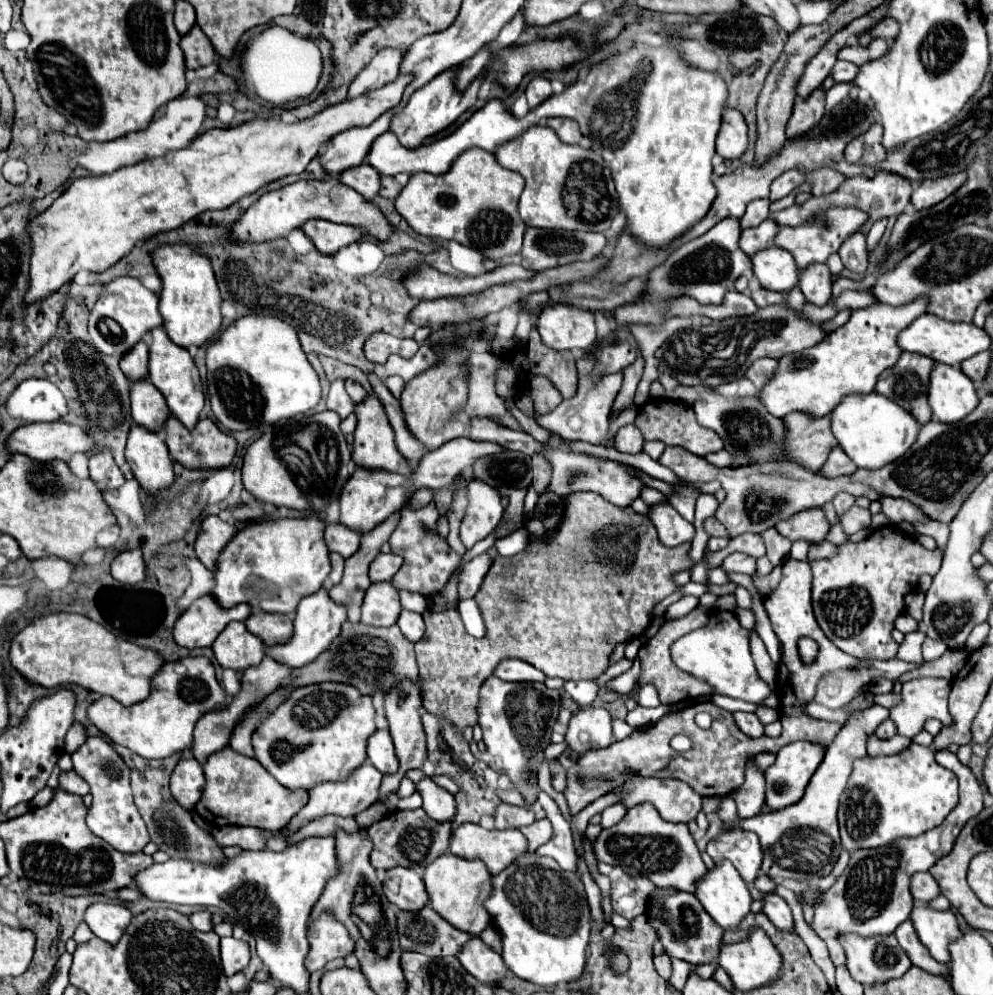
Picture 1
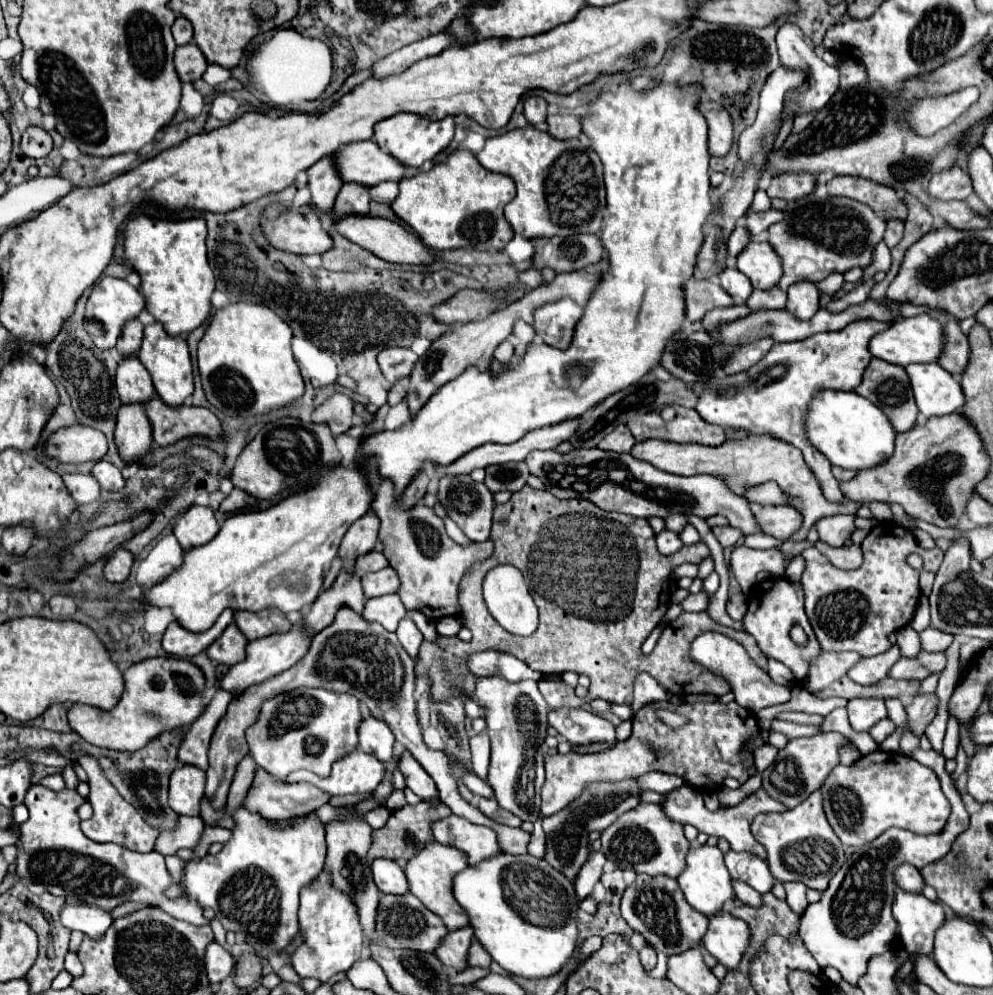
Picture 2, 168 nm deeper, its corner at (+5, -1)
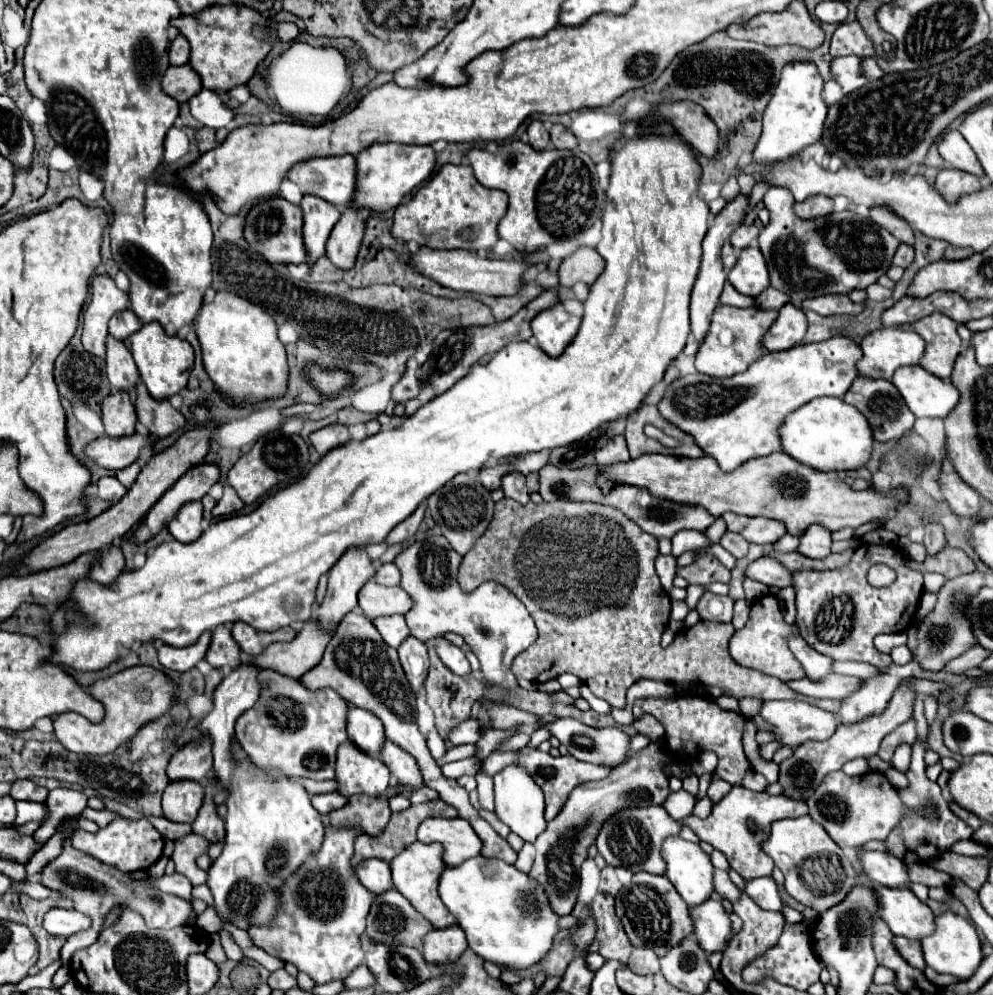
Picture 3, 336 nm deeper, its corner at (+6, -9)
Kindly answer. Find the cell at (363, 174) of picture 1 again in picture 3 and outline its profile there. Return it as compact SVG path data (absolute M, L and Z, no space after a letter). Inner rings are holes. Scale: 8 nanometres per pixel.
M346 208L326 244L326 256L330 262L340 270L350 270L356 262L362 236L364 222L358 220L358 210Z

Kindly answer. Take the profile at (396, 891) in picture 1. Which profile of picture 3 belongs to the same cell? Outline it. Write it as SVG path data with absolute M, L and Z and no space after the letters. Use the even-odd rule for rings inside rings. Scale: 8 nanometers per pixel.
M368 858L358 862L356 866L356 876L358 880L374 894L382 894L392 888L392 878L390 878L390 864L380 858Z

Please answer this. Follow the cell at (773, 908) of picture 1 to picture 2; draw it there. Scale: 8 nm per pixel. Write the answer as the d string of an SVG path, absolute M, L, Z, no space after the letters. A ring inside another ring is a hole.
M733 882L733 888L735 888L735 896L737 896L743 904L753 906L753 908L761 906L763 896L761 896L761 894L757 894L757 890L753 890L751 886L745 886L743 882Z

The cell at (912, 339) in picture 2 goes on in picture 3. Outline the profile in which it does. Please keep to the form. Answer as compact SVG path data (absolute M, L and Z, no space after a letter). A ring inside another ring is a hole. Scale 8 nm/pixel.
M888 326L866 334L860 348L862 358L856 364L858 374L866 378L890 380L900 366L918 364L924 354L924 340L916 332Z

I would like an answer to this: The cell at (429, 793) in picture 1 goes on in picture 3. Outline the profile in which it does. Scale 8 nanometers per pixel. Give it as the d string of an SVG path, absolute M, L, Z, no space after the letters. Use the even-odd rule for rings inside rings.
M388 740L384 742L380 750L380 758L390 768L390 772L398 778L398 782L414 788L420 788L424 784L422 774L416 766L416 760L406 750L400 750L400 746L396 746L394 742L388 742Z

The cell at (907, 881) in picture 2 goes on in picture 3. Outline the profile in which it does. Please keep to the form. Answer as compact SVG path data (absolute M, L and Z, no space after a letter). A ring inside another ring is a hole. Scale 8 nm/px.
M856 850L856 860L862 866L862 872L868 874L874 882L882 884L882 886L908 886L908 874L906 874L906 866L904 862L900 862L900 858L888 854L888 852L878 852L874 856L874 852L870 850Z

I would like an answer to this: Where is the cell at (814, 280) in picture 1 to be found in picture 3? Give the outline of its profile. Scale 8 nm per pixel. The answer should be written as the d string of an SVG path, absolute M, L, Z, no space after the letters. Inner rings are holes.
M784 304L774 324L768 328L768 334L762 338L764 352L780 352L800 344L804 340L806 328L808 322L804 312L794 304Z

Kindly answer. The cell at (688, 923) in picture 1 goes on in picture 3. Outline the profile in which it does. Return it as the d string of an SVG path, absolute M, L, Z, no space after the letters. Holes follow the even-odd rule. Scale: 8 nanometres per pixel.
M644 870L636 872L632 882L616 894L616 916L622 920L622 926L634 946L648 946L658 956L664 956L672 946L694 932L688 906L684 906L684 900L676 894L672 882L668 882L666 876L648 874Z

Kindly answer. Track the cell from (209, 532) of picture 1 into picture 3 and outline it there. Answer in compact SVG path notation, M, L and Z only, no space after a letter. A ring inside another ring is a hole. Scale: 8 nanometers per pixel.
M188 502L182 506L182 510L178 510L176 518L168 522L168 530L178 542L194 542L202 534L200 520L202 520L202 502Z

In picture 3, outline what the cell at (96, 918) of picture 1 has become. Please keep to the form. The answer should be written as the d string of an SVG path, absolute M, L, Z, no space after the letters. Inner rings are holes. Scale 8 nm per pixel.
M52 908L44 914L44 928L54 936L72 936L74 932L86 930L90 926L90 920L76 912L76 910L64 910L64 908Z

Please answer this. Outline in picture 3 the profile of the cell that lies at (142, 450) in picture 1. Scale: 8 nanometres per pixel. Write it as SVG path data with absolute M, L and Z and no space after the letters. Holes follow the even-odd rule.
M112 392L108 398L104 398L102 404L102 422L108 436L120 438L134 434L136 424L136 410L130 400L130 394L124 392Z

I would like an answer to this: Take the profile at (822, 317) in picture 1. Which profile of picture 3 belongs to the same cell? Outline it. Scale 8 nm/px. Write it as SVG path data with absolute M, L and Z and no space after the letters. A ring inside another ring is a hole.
M877 282L870 285L867 289L867 298L873 301L877 301L877 299L883 298L889 298L892 293L893 293L893 289L888 289L885 287L880 287L880 284L878 284Z

